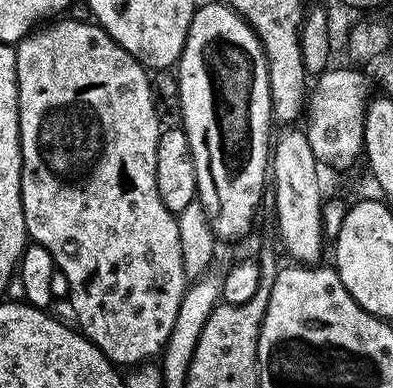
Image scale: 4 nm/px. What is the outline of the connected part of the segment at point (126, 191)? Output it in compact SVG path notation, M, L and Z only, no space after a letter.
M69 18L66 22L53 20L34 29L16 43L17 51L17 119L21 133L21 207L25 221L25 233L36 245L47 248L53 257L53 265L65 277L69 285L69 302L80 333L94 342L105 353L114 367L132 368L141 362L156 359L162 353L176 317L179 316L180 302L187 289L183 252L180 250L180 228L175 214L164 206L161 193L156 186L156 148L163 127L156 116L152 102L150 75L132 54L100 26L89 22L76 22Z

